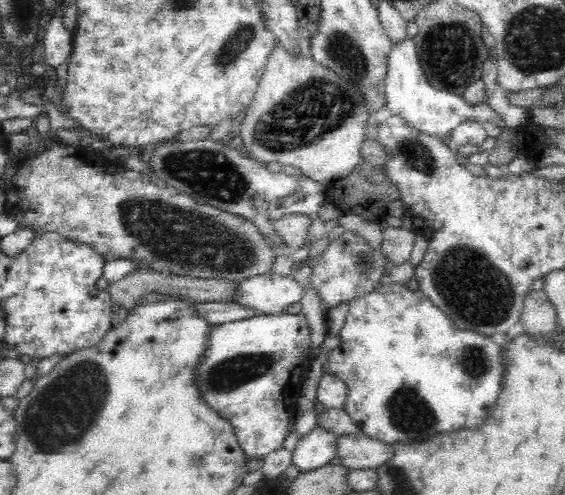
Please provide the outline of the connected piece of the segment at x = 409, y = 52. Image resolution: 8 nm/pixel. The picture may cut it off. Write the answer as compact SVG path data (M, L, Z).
M411 38L405 39L399 45L393 45L385 80L386 106L391 110L392 116L400 118L404 125L431 138L438 138L443 142L450 142L453 129L465 121L478 121L486 129L486 134L495 137L509 129L504 120L493 112L487 103L470 106L463 96L457 96L446 90L439 90L428 81L417 57L416 46Z

